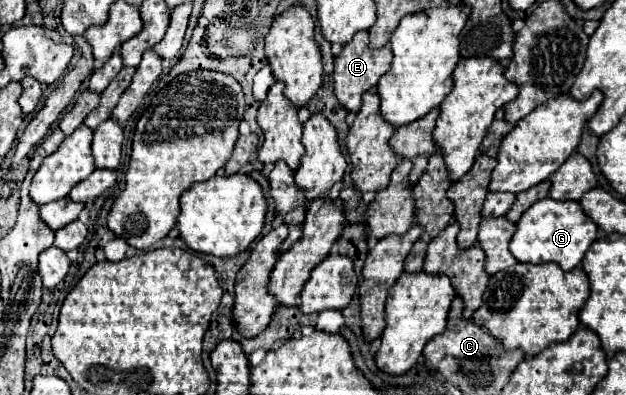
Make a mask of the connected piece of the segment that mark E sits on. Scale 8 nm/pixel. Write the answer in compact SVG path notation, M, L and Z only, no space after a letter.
M359 31L355 37L343 47L343 51L335 59L335 71L333 71L333 83L335 83L335 97L341 101L341 105L347 111L359 111L361 107L361 95L377 85L377 81L383 77L385 71L389 71L393 51L389 45L381 49L369 47L369 31Z

